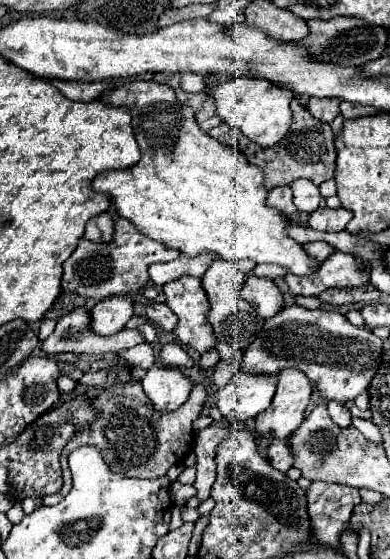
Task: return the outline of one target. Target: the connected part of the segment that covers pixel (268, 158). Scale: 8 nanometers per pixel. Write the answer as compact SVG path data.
M293 99L291 111L293 111L293 123L291 123L291 129L289 129L287 137L281 139L277 145L273 145L269 149L263 149L255 143L251 143L253 149L245 147L247 137L241 131L235 131L235 127L227 127L227 123L221 123L219 127L211 129L209 135L213 139L217 139L219 143L223 143L223 145L231 145L235 151L243 153L251 165L259 167L265 173L267 191L271 191L279 185L289 185L299 177L307 177L317 185L321 185L327 179L333 179L335 157L337 155L335 155L335 147L333 147L335 135L333 135L331 127L327 123L321 123L315 117L311 117L311 113L297 99Z

